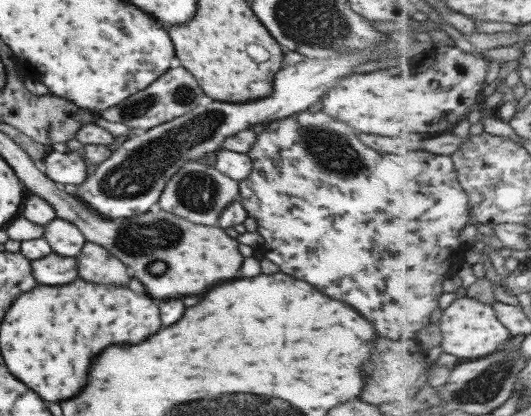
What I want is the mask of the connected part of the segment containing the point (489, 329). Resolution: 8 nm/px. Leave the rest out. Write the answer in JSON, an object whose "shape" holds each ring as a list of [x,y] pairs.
{"shape":[[[467,295],[455,299],[438,314],[436,319],[440,321],[439,329],[443,334],[438,349],[456,357],[468,357],[468,359],[476,360],[486,357],[498,350],[504,342],[512,337],[511,331],[500,321],[492,304],[484,303]]]}

